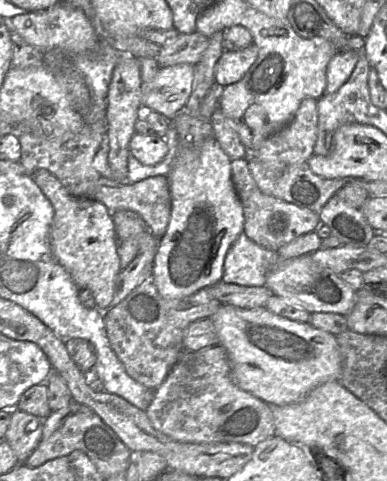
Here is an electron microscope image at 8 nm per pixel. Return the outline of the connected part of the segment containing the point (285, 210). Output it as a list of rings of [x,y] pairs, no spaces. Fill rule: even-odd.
[[[248,159],[231,161],[231,176],[243,206],[244,232],[258,245],[276,251],[303,234],[315,232],[322,224],[319,215],[312,210],[264,194],[250,173]]]

